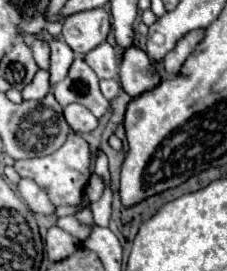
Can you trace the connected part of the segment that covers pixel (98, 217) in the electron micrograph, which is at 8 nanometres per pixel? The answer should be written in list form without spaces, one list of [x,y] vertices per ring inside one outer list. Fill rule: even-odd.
[[[106,188],[106,192],[102,194],[102,198],[98,202],[90,204],[90,210],[92,210],[94,226],[108,226],[110,212],[112,212],[112,192],[110,192],[110,188]]]

